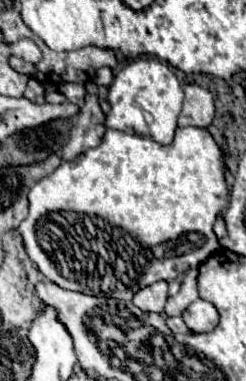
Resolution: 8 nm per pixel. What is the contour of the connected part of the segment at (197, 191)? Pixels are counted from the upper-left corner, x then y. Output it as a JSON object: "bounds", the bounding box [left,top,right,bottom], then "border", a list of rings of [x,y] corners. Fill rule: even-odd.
{"bounds":[17,125,229,301],"border":[[[193,125],[191,127],[177,127],[175,137],[169,145],[161,145],[161,143],[149,139],[149,137],[141,137],[141,135],[135,135],[135,133],[107,129],[103,133],[103,139],[101,139],[99,147],[85,151],[75,161],[63,161],[49,177],[41,179],[29,191],[29,215],[19,225],[17,231],[23,237],[23,243],[25,243],[25,249],[27,249],[27,255],[31,257],[31,261],[55,285],[59,285],[67,291],[77,291],[77,293],[85,293],[85,295],[115,297],[119,301],[129,301],[139,289],[147,287],[149,283],[155,283],[155,281],[161,281],[161,279],[163,281],[173,281],[177,275],[185,273],[191,267],[199,267],[199,263],[203,263],[205,257],[215,253],[219,249],[219,239],[213,233],[213,223],[215,223],[217,215],[227,205],[229,205],[229,189],[227,189],[227,181],[225,181],[223,151],[221,151],[221,147],[217,145],[217,141],[211,137],[211,133],[207,129],[193,127]]]}

